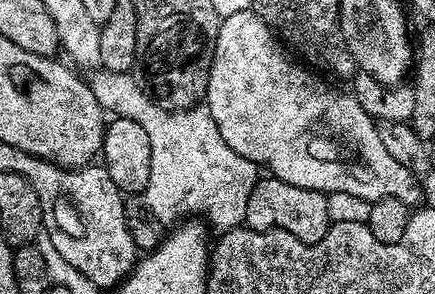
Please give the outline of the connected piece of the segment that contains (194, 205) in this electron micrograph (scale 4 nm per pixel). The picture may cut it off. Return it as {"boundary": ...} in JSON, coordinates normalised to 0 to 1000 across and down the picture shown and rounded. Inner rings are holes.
{"boundary":[[[237,235],[214,241],[221,245],[207,262],[200,259],[198,279],[241,381],[280,405],[317,412],[317,425],[326,425],[326,439],[336,439],[336,456],[345,466],[345,507],[349,510],[345,616],[326,653],[326,673],[354,724],[354,738],[372,745],[377,765],[391,772],[402,762],[393,731],[432,731],[423,738],[471,731],[501,793],[533,786],[543,772],[559,769],[575,656],[589,639],[598,609],[598,575],[589,554],[575,551],[570,537],[529,507],[513,476],[499,415],[492,412],[476,361],[453,357],[425,364],[421,378],[384,378],[382,367],[352,344],[347,323],[301,252],[262,248]]]}

